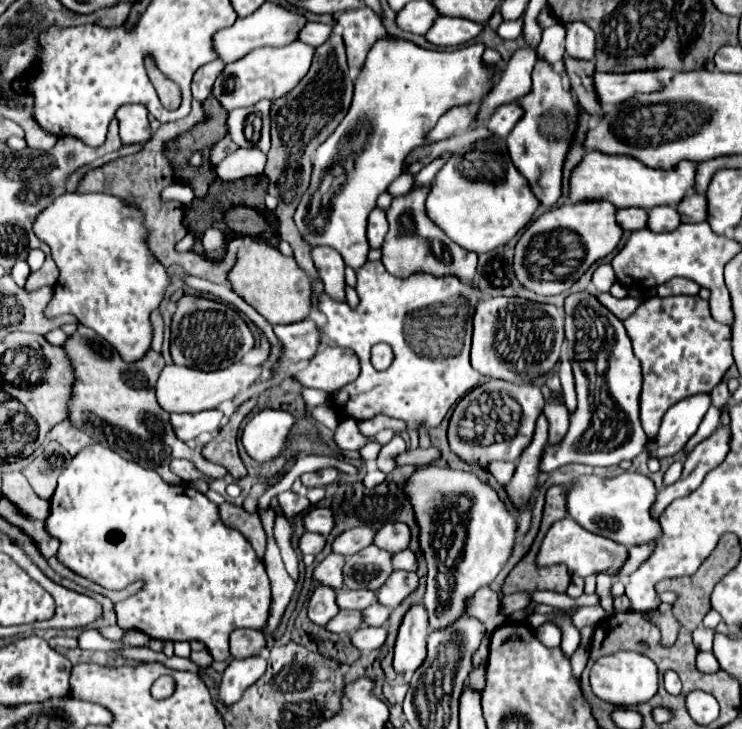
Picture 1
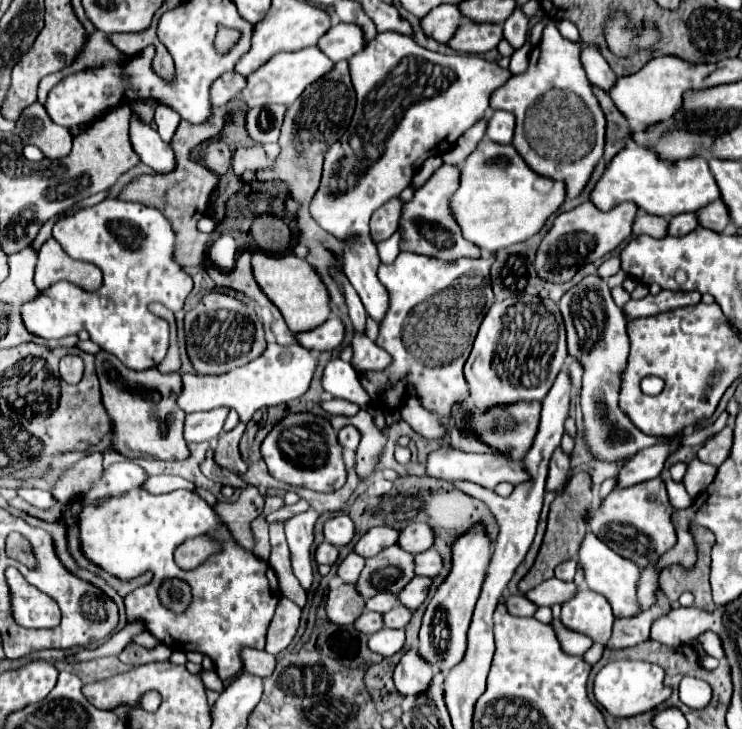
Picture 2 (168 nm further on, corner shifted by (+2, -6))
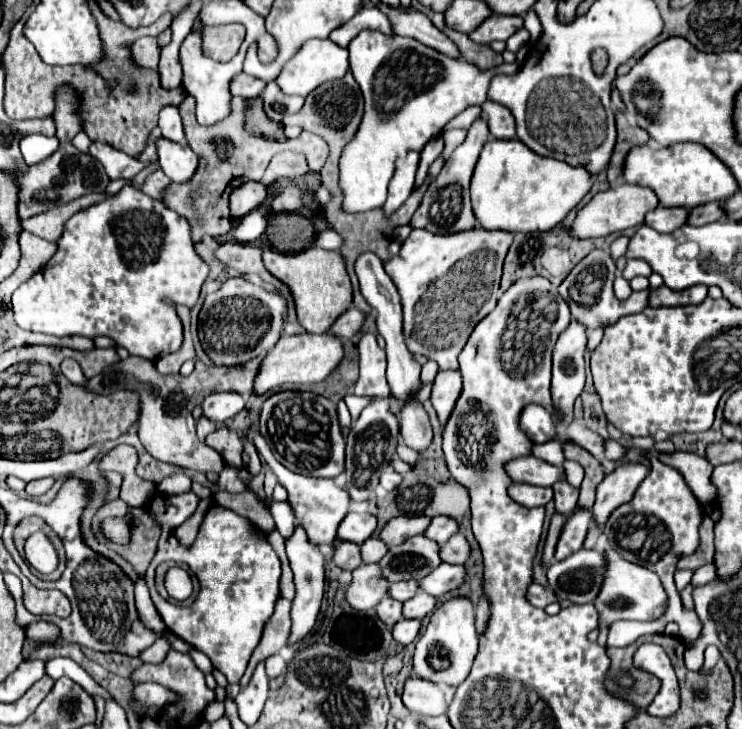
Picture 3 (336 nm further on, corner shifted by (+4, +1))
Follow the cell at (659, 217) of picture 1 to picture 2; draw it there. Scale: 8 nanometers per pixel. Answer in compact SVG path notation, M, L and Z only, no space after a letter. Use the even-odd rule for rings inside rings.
M680 213L678 217L670 219L670 235L686 235L698 227L696 213Z

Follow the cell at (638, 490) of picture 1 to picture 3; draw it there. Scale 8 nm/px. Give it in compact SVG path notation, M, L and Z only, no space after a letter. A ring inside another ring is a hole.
M647 455L650 463L650 474L640 482L636 488L636 494L632 502L626 502L624 506L618 506L606 526L604 534L610 540L610 544L616 548L616 552L638 566L646 566L654 574L658 574L666 594L666 610L660 618L650 620L650 622L614 622L614 626L608 630L608 646L630 646L644 634L656 634L658 630L664 630L668 622L676 622L680 626L680 636L692 644L696 638L700 638L702 626L694 610L686 610L680 594L674 586L674 570L676 570L676 560L684 554L692 554L698 546L698 526L702 522L702 512L698 508L698 500L690 492L690 488L684 484L684 478L678 470L672 466L660 462L656 456Z

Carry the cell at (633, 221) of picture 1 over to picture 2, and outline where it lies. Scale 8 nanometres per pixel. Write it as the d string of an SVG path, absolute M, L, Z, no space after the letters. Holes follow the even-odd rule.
M642 211L638 213L638 221L634 221L634 235L650 235L662 239L668 235L668 219Z

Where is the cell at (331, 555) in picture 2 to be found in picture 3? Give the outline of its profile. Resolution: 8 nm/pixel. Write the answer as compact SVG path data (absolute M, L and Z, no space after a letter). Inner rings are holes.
M338 542L334 546L334 556L332 556L332 562L342 568L342 570L354 570L362 564L360 560L360 550L356 544L350 544L350 542Z

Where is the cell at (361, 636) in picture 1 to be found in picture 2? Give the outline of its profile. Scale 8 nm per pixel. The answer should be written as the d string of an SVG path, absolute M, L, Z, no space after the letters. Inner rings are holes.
M380 629L378 633L370 635L370 649L384 655L384 657L390 657L394 653L398 653L402 647L404 647L404 641L406 641L406 633L404 629Z

